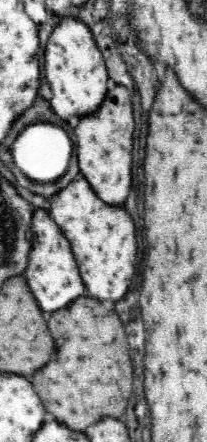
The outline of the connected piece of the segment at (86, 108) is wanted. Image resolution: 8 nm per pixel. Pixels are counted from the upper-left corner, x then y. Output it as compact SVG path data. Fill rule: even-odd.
M73 16L63 18L49 35L44 55L45 76L53 92L50 100L55 114L63 120L69 120L73 114L85 116L95 113L106 97L109 73L87 24Z

